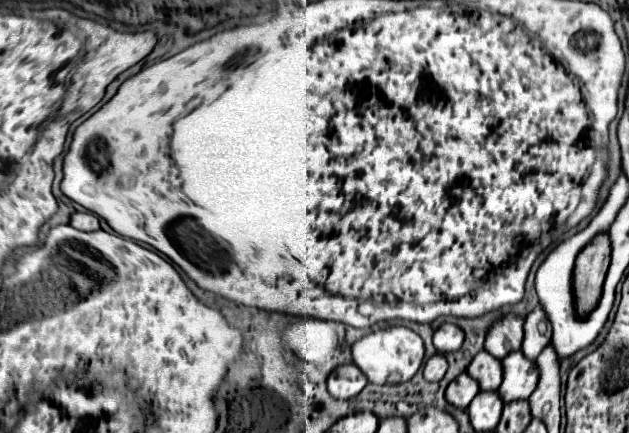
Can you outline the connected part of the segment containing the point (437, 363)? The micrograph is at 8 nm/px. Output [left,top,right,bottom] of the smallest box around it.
[424,354,448,382]

